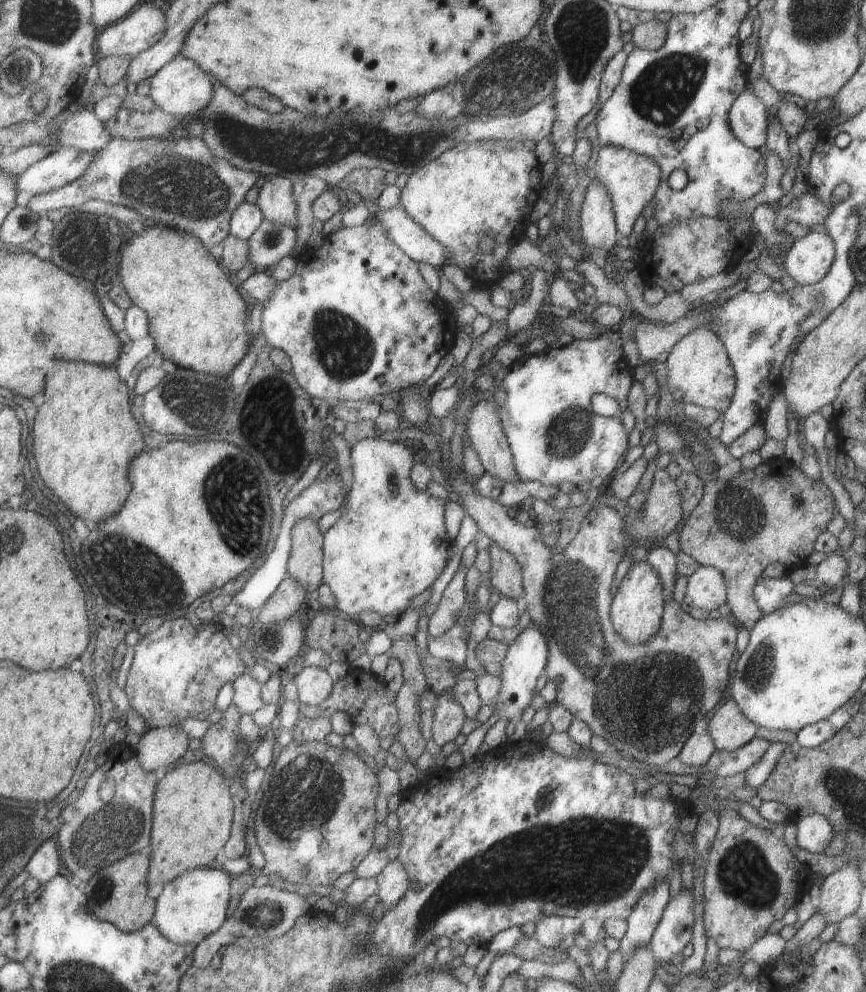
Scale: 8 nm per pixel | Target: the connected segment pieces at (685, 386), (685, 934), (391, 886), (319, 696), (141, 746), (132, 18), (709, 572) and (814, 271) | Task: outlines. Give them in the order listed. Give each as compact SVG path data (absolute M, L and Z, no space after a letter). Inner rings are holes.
M697 327L682 336L666 358L670 393L678 405L693 403L723 412L731 402L734 388L734 370L719 337L707 327Z
M681 887L662 910L648 944L652 950L656 970L660 970L660 961L669 962L669 958L681 951L691 940L695 906L693 895L692 889Z
M397 858L389 861L374 879L378 886L376 895L383 903L383 910L393 906L408 887L407 873Z
M304 666L297 674L290 676L295 683L297 689L298 701L301 705L307 708L313 708L318 705L322 700L326 699L326 696L331 692L333 678L330 674L321 667L317 666Z
M179 725L147 728L135 746L137 760L146 771L165 772L165 765L185 754L188 741Z
M145 2L123 20L103 29L96 36L95 42L101 57L132 57L151 47L167 28L163 12L157 5Z
M699 565L687 577L683 602L689 608L710 611L723 609L726 602L727 587L721 572L709 565Z
M811 231L792 242L783 269L797 285L812 285L825 276L833 259L833 239L826 232Z

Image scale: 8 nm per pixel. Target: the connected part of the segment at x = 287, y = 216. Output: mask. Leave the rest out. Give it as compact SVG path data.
M268 177L265 178L263 185L258 188L256 205L259 207L265 220L277 225L291 225L296 230L296 206L292 196L292 182L285 177Z

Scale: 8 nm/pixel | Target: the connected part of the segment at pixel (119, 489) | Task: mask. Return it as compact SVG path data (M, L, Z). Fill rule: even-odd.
M73 361L63 362L63 366L59 366L59 370L55 374L49 374L49 384L47 384L47 390L45 390L45 404L41 404L39 412L36 413L33 427L33 446L35 446L33 452L35 452L35 459L38 463L40 476L43 476L43 480L51 486L52 492L59 496L63 502L67 502L67 506L71 508L71 512L75 512L77 516L81 516L83 520L87 522L99 522L99 520L105 520L113 514L117 514L124 504L124 500L128 498L132 484L129 480L129 462L136 458L137 455L145 452L145 435L147 430L143 427L143 422L139 422L133 411L137 411L139 408L133 405L133 390L131 390L131 400L129 400L129 383L130 380L121 380L117 368L111 368L107 365L90 363L87 361Z

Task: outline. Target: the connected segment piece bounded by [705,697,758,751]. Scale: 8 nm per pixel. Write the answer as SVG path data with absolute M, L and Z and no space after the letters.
M729 697L717 707L705 731L713 739L717 750L732 751L747 744L758 726L742 715L737 704Z

